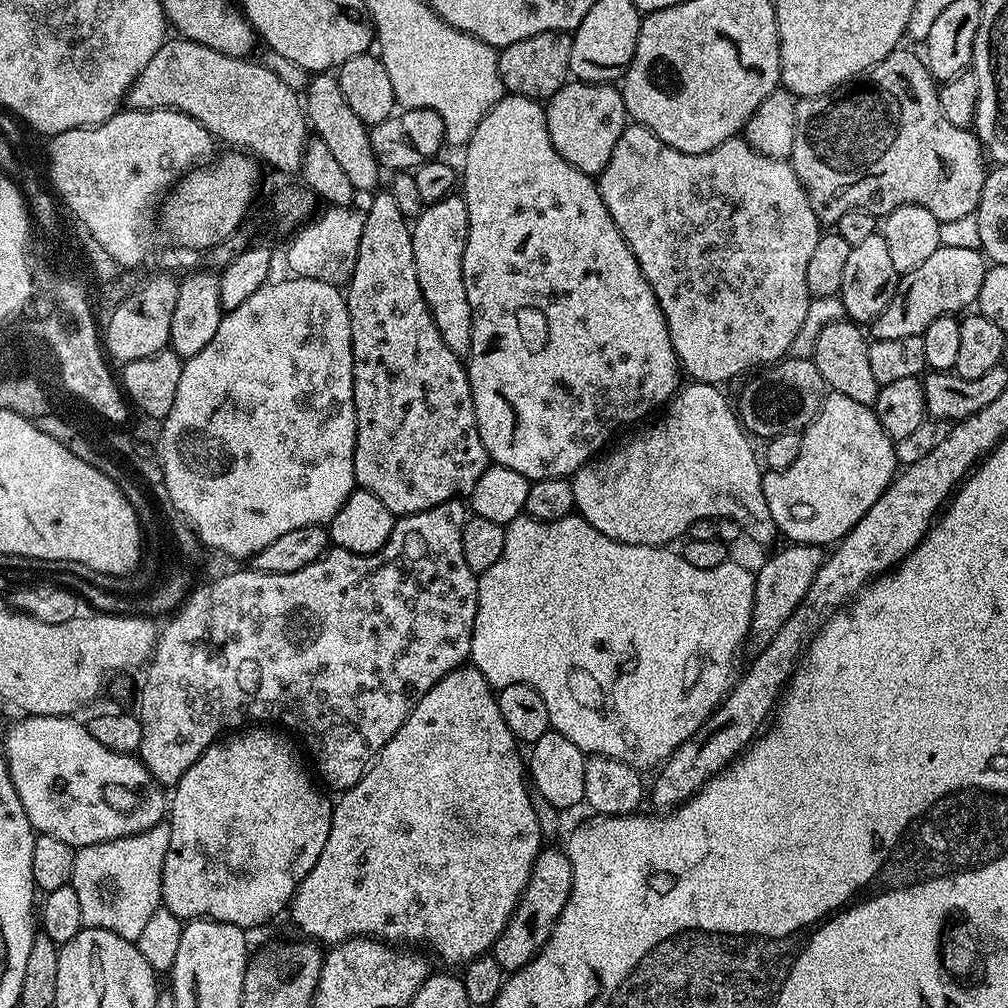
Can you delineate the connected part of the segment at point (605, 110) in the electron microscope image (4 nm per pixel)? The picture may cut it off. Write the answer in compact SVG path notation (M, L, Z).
M573 79L547 100L544 113L554 150L558 150L570 166L593 178L599 177L606 162L610 162L610 154L614 154L622 130L630 123L623 91L615 83L585 84L583 80Z

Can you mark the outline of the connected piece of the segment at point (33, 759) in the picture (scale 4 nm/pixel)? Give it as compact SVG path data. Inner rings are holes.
M25 715L24 720L20 720L4 736L4 748L2 754L8 763L8 778L12 781L14 790L22 802L22 810L26 810L26 818L32 823L33 829L39 835L49 836L50 838L59 838L60 841L66 842L74 849L94 846L102 842L110 842L118 838L127 836L137 836L139 832L148 832L161 823L166 816L166 792L155 778L146 770L146 766L135 755L126 752L115 752L108 748L103 739L99 740L92 732L87 732L82 725L76 721L76 718L67 716L30 716Z

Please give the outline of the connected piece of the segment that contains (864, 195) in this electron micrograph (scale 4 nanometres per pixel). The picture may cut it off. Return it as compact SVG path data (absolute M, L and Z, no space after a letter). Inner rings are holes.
M901 46L889 54L886 58L882 58L882 62L878 62L873 68L869 68L867 72L863 73L859 78L825 94L824 96L810 96L801 99L796 106L796 129L794 130L794 150L790 157L790 163L794 174L798 174L798 178L802 182L802 186L808 192L808 198L810 200L810 206L814 210L814 214L820 219L821 225L834 226L842 218L842 214L846 214L850 210L866 210L877 218L883 218L888 215L889 212L893 212L898 206L906 206L907 204L917 204L922 206L926 210L930 210L930 214L934 214L934 218L940 223L951 222L956 218L965 218L965 216L975 213L978 202L982 198L982 186L984 185L984 177L986 175L986 157L983 148L980 147L980 142L977 140L973 131L970 131L967 127L956 127L951 124L949 118L946 118L943 114L942 106L939 104L939 91L937 81L933 80L932 75L928 73L927 63L919 55L916 56L912 52L907 52L907 47Z

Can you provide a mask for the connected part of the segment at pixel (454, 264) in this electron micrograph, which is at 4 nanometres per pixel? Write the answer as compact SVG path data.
M453 194L421 210L411 225L414 246L414 270L418 274L418 286L426 306L442 334L442 342L461 358L472 350L472 311L470 298L466 298L466 282L462 274L462 258L466 254L466 238L470 230L470 218L463 195Z

